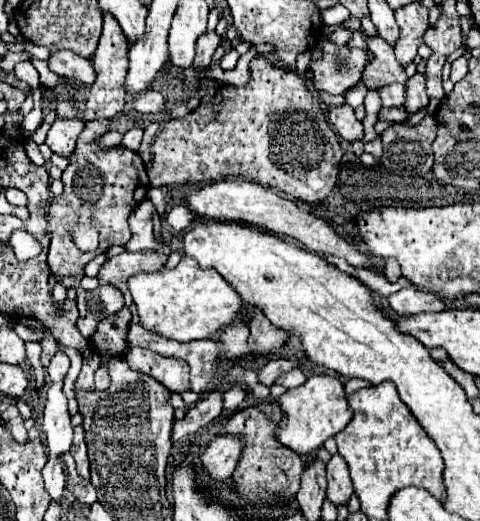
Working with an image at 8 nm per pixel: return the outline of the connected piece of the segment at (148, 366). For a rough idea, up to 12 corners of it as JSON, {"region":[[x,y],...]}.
{"region":[[132,347],[132,369],[152,375],[170,391],[190,391],[190,367]]}

